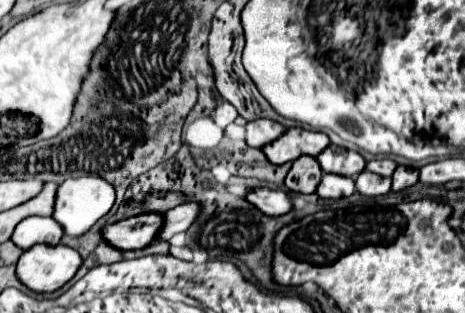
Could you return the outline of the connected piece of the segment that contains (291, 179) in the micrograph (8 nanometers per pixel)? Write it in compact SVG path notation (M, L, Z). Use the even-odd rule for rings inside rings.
M300 156L294 160L288 176L286 176L286 188L290 192L302 192L312 194L316 192L316 186L322 178L322 168L314 156Z

